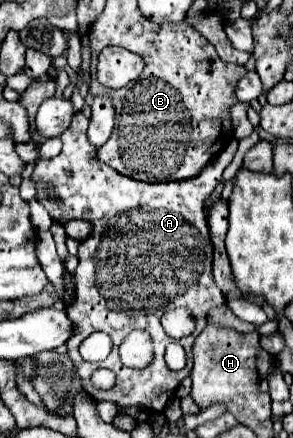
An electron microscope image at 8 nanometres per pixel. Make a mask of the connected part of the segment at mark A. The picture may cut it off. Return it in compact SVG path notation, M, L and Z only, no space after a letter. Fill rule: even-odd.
M75 115L71 127L59 135L63 143L61 153L53 159L37 161L31 177L37 187L43 181L49 181L55 187L61 207L49 203L43 193L37 195L53 221L63 223L69 219L87 219L95 225L93 233L79 245L77 253L79 267L73 273L75 299L67 307L67 315L73 323L73 333L67 339L67 355L73 361L83 389L95 401L109 401L119 407L135 405L159 413L175 393L181 379L191 373L191 345L205 327L207 311L223 303L223 295L213 283L211 273L213 245L209 229L205 227L205 201L221 181L225 167L235 157L237 141L233 139L197 177L167 183L143 183L117 173L97 159L97 149L85 135L87 123L89 119L85 115ZM129 277L135 277L135 281L129 283ZM167 307L183 307L195 315L195 331L181 339L181 345L187 351L187 365L181 371L167 369L163 359L165 347L175 341L159 323ZM135 329L145 329L151 335L155 347L153 361L141 371L119 369L119 345ZM93 331L105 331L113 341L111 355L101 363L89 363L79 355L81 341ZM97 367L115 371L117 383L113 389L99 391L91 385L91 373Z

